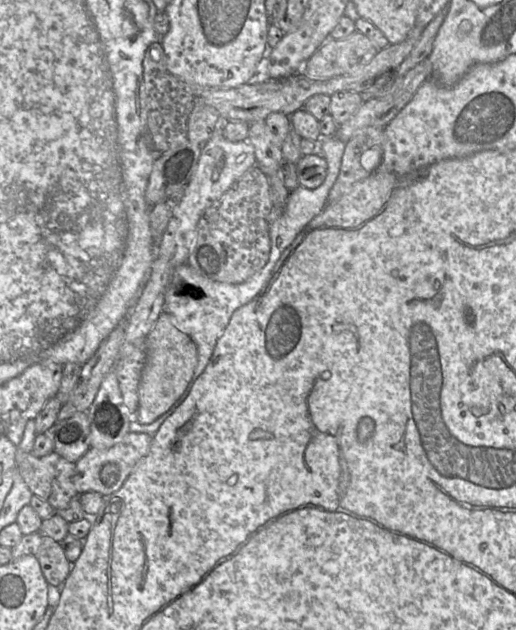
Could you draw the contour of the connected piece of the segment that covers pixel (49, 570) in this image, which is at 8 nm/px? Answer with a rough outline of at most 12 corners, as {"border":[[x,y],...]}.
{"border":[[43,536],[34,555],[49,585],[63,587],[72,564]]}

